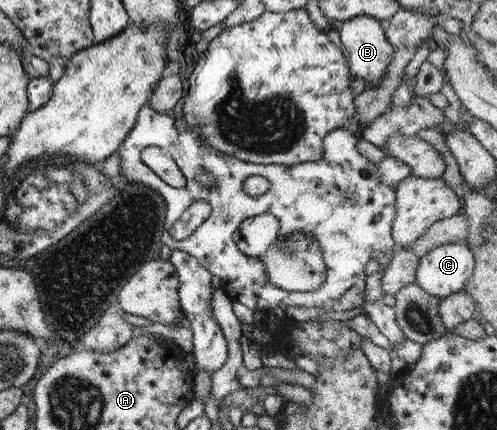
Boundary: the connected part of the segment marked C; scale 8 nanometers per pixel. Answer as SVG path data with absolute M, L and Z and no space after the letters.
M462 242L436 245L419 258L414 284L441 300L463 290L474 265L471 250Z

